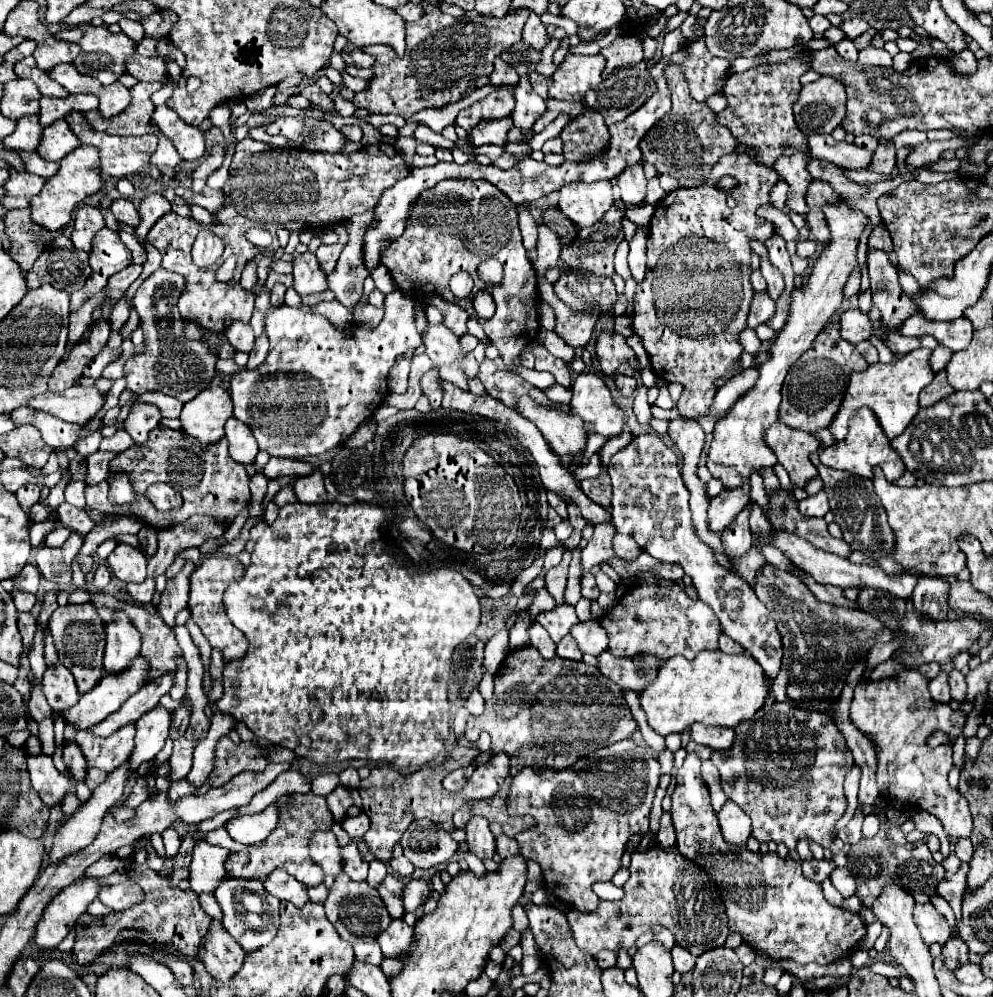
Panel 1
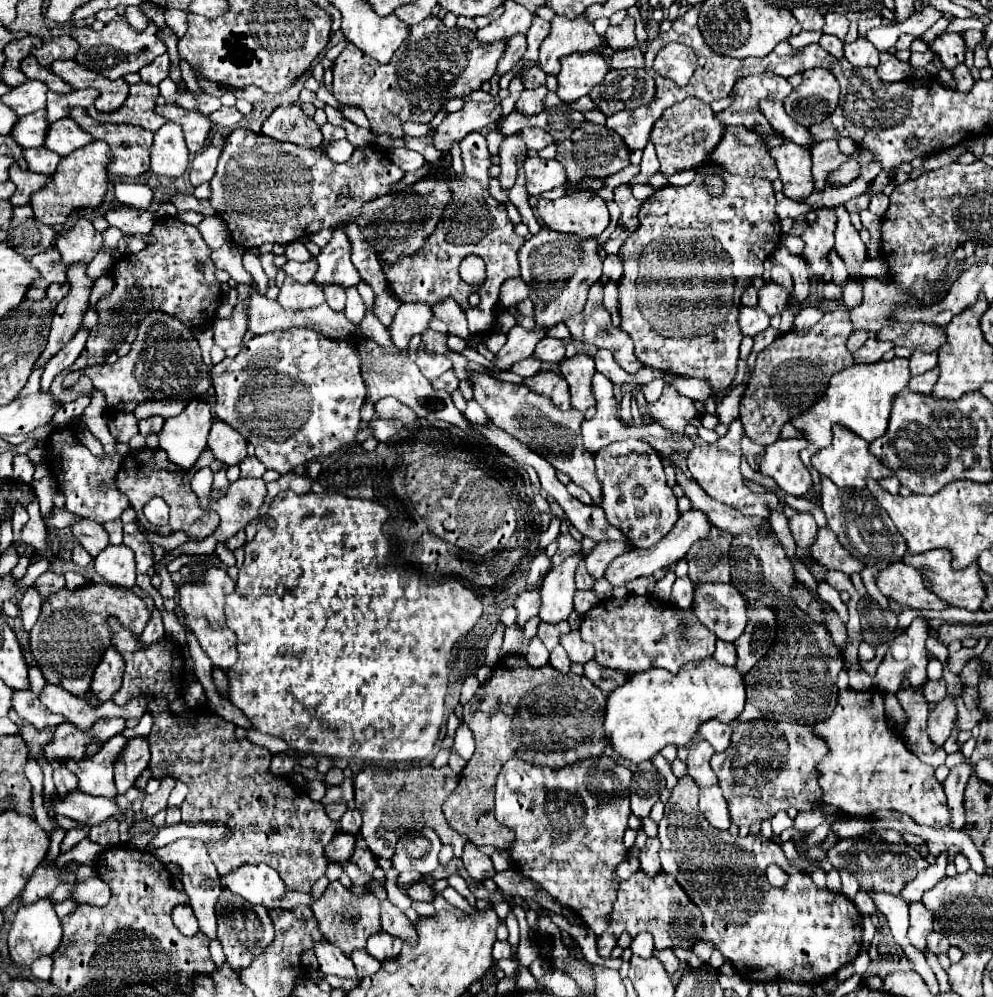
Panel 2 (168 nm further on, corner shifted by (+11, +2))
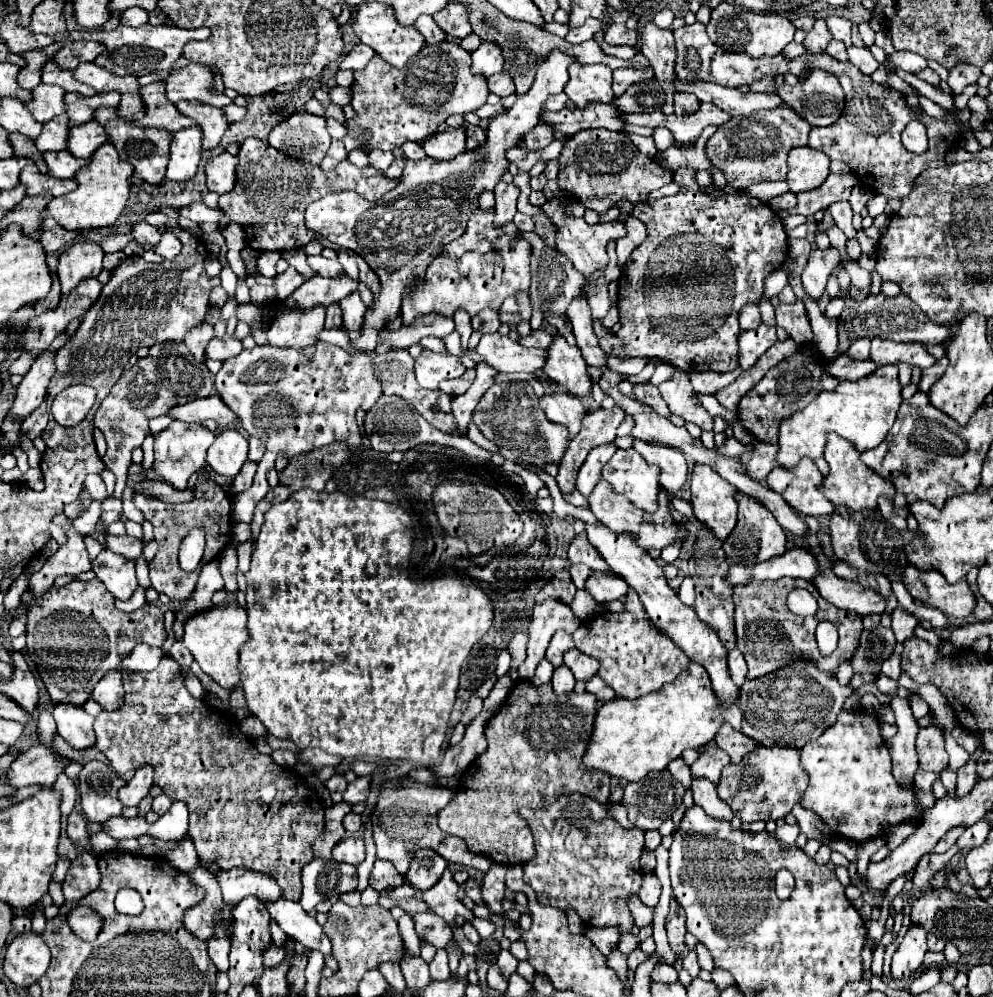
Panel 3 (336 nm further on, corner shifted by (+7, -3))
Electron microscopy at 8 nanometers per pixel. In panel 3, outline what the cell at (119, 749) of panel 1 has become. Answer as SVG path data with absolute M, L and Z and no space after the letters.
M93 760L83 766L79 774L79 794L81 794L81 812L91 822L105 822L111 816L119 816L123 804L117 796L119 788L125 784L121 776L105 762Z

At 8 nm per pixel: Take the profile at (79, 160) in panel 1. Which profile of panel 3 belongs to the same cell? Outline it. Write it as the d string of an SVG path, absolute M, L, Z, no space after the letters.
M107 142L105 146L97 148L93 156L89 158L89 164L77 172L77 190L53 198L47 204L47 214L57 220L63 228L69 230L91 230L91 228L103 228L103 226L113 226L119 214L123 212L127 198L129 198L129 182L127 178L133 174L133 166L125 160L119 158L115 146Z

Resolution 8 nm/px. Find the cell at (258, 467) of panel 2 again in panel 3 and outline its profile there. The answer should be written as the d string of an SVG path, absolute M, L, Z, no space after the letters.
M247 460L247 462L243 464L241 472L233 478L233 488L235 488L235 492L241 492L241 490L251 488L251 484L253 484L253 476L255 476L255 470L257 470L257 464L255 464L255 462Z

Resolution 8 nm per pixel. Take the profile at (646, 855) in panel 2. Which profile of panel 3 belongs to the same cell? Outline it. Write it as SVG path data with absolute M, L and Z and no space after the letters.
M655 872L645 874L645 876L643 876L641 890L639 890L639 898L643 900L643 904L647 904L647 906L657 906L659 894L661 894L661 882L659 882L657 874L655 874Z

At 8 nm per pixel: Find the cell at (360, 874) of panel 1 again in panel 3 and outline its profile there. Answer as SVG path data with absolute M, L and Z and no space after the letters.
M377 858L373 864L373 872L369 876L369 886L375 888L377 892L383 892L387 886L399 886L399 884L403 884L403 876L397 874L393 864L389 864L389 860Z

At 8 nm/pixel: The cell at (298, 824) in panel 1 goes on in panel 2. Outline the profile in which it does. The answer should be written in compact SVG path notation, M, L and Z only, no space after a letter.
M109 619L109 625L113 631L113 647L117 647L117 651L121 653L125 661L123 685L113 695L113 701L117 705L123 705L137 695L147 695L149 699L147 713L153 715L153 727L151 727L151 733L147 735L147 741L151 749L153 779L173 777L189 785L189 803L181 805L183 823L217 821L217 823L225 823L233 831L233 837L229 837L227 841L205 843L219 875L227 875L229 871L245 863L265 863L277 869L277 873L291 891L309 891L311 883L315 883L327 871L329 861L325 857L325 845L337 833L337 825L325 815L323 805L309 799L309 795L303 789L293 787L285 777L273 775L269 771L269 763L273 755L251 741L237 741L233 737L235 735L233 723L231 723L231 729L217 729L221 717L197 719L199 711L189 709L183 699L183 685L185 685L183 673L181 673L183 661L181 661L177 645L171 639L163 639L161 643L155 643L153 647L147 647L145 651L141 651L141 647L137 647L137 637L131 631L125 631L125 627L121 627L121 623L117 623L115 619Z

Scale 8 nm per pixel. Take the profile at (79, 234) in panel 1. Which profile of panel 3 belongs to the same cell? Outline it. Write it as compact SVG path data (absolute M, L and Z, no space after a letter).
M75 242L65 252L59 254L57 276L61 282L61 292L67 294L73 290L81 280L97 276L101 272L103 262L103 248L97 242Z

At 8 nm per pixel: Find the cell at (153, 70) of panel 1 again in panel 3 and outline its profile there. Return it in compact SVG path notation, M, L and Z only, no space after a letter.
M189 64L185 68L171 68L165 78L161 78L165 84L165 96L177 104L179 100L199 100L217 108L223 108L233 101L225 94L211 94L211 72L207 66L201 64Z

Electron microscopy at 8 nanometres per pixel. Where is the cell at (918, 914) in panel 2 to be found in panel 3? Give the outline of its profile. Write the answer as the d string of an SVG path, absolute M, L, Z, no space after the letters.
M911 924L899 950L893 954L891 976L895 980L909 978L923 964L925 952L927 952L927 932L921 928L921 924Z

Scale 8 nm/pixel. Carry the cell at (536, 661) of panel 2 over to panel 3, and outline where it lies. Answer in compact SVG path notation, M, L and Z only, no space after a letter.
M541 660L541 664L537 666L537 670L535 670L535 676L531 678L531 684L533 686L541 686L541 684L547 684L547 682L551 682L551 674L553 674L553 666L549 664L549 660Z

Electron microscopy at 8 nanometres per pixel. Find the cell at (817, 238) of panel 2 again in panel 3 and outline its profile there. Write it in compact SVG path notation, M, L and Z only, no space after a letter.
M829 246L827 250L813 250L809 254L801 280L803 280L805 290L813 298L819 298L823 294L827 278L833 272L833 268L839 264L839 260L841 260L841 254L839 254L839 248L835 248L835 246Z

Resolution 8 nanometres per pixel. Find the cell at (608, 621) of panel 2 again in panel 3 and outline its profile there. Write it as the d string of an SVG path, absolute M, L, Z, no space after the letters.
M633 590L627 594L623 612L605 612L589 622L583 622L573 632L573 640L577 650L595 656L601 662L599 676L619 698L637 698L659 690L663 684L673 682L689 664L689 658L681 652L681 648L677 648L669 638L665 640L649 616L645 616L645 608L641 608L641 600Z

